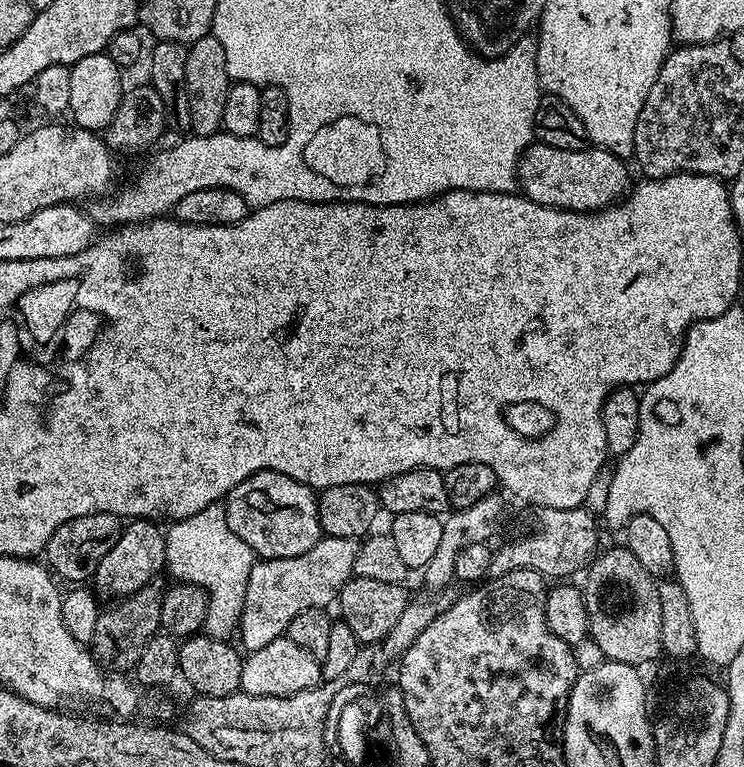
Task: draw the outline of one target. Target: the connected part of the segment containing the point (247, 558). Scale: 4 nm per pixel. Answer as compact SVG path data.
M223 503L211 504L206 506L206 510L198 510L198 514L190 518L169 523L164 533L164 541L166 542L167 575L176 576L172 578L179 583L196 584L199 588L206 590L208 613L203 631L210 636L231 637L231 632L233 635L240 623L240 611L246 598L246 588L250 582L252 566L257 563L258 557L250 550L250 546L246 546L246 542L242 542L242 538L238 538L238 534L234 534L234 530L230 530L230 522L226 522L226 510Z

